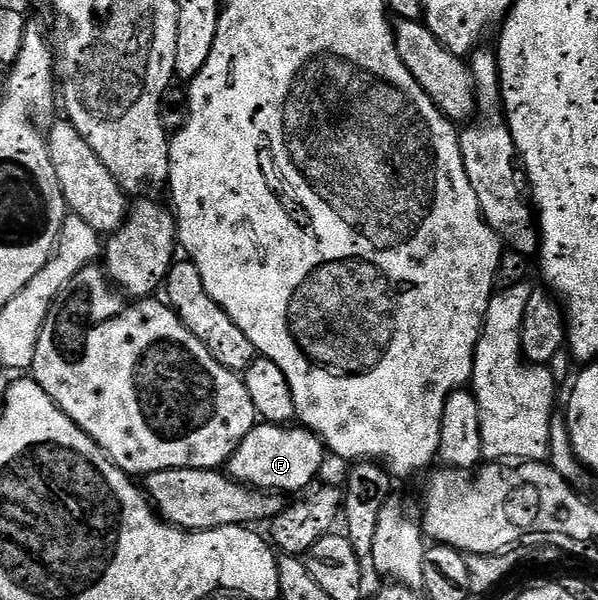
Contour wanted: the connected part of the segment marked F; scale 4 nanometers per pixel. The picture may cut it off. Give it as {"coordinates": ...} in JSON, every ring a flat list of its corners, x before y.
{"coordinates":[[259,422,249,434,245,434,241,446,237,446,225,468,231,479,249,488,272,494,302,493,316,483,315,475,323,468,323,456,323,441,308,428]]}

